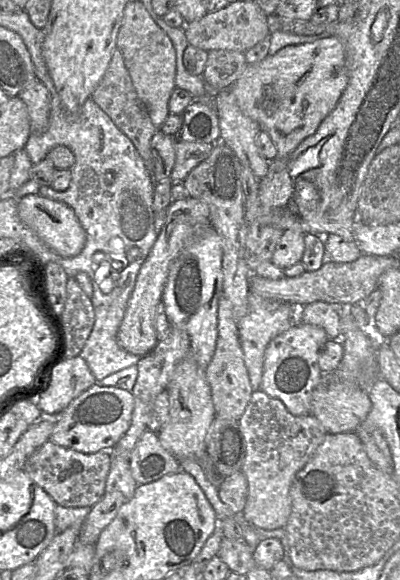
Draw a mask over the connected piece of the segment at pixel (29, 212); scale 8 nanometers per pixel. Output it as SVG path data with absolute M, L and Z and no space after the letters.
M27 194L18 199L17 208L21 221L51 250L63 257L74 257L81 253L85 246L86 233L75 212L67 204L40 194Z

